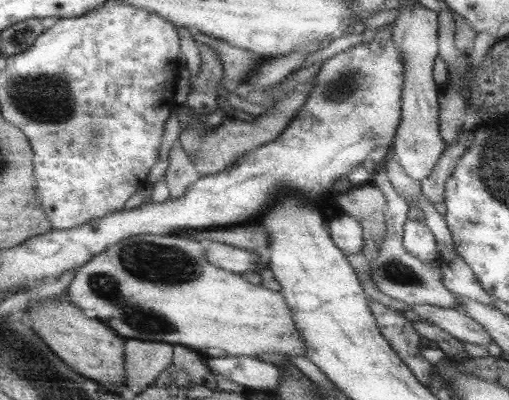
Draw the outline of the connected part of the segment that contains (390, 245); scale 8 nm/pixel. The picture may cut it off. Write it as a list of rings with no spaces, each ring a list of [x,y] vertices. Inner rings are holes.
[[[375,154],[373,159],[373,171],[371,182],[375,184],[384,195],[388,205],[383,217],[385,218],[385,235],[381,240],[376,258],[370,261],[370,276],[374,287],[383,295],[390,298],[401,300],[407,305],[429,304],[438,308],[459,309],[458,297],[444,286],[443,274],[440,265],[428,266],[415,256],[412,256],[402,242],[403,224],[406,222],[407,202],[398,196],[394,187],[390,184],[385,173],[385,154]]]

